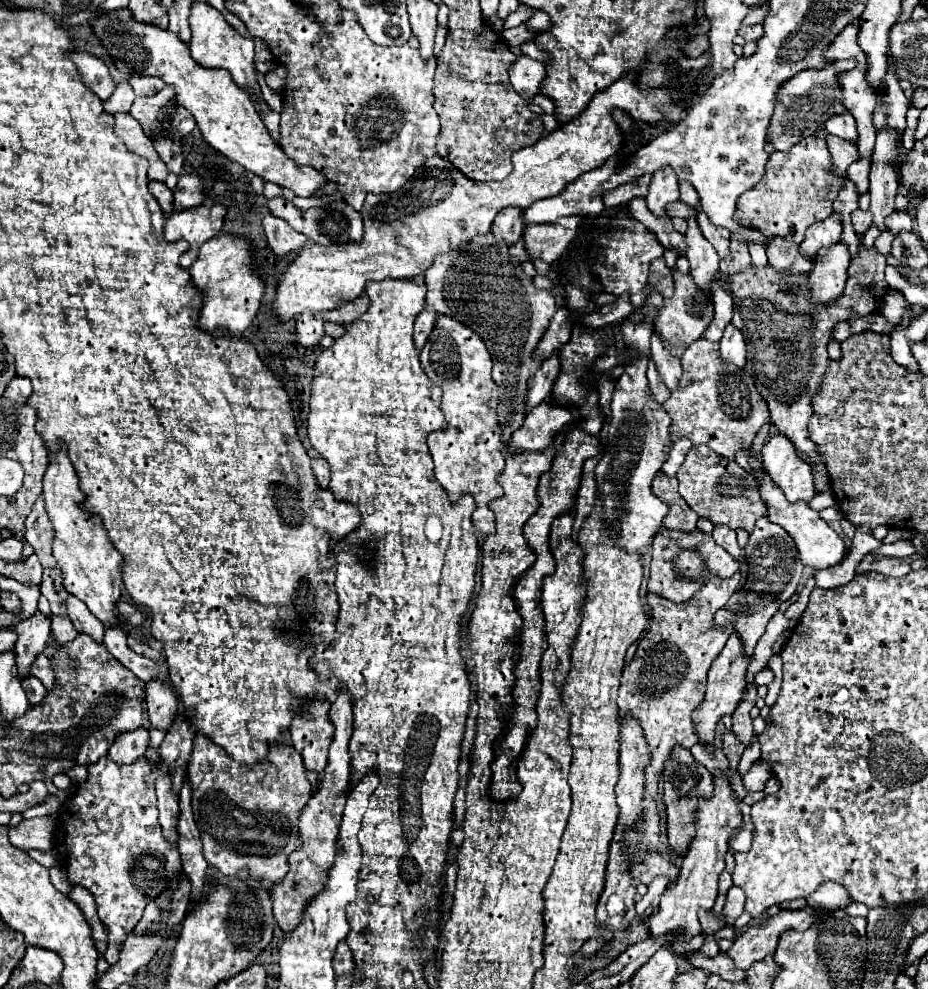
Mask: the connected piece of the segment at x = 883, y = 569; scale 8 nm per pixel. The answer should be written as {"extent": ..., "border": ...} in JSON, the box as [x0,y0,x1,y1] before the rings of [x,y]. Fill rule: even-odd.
{"extent":[855,554,911,576],"border":[[[867,554],[855,574],[859,572],[881,572],[881,574],[887,574],[887,576],[905,576],[907,572],[911,570],[911,566],[903,560],[897,560],[897,558],[871,558],[871,554]]]}

